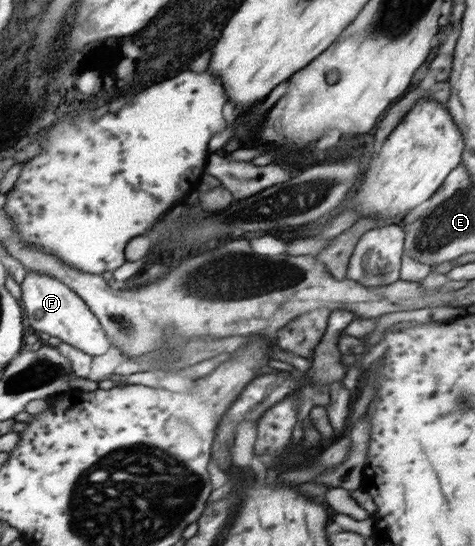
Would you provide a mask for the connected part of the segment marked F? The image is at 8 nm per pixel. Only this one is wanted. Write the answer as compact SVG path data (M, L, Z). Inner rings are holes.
M26 272L24 280L19 285L20 302L27 313L32 333L44 332L48 336L54 336L62 343L70 344L91 357L100 356L102 352L108 350L110 344L104 332L100 330L99 319L75 291L66 288L66 285L56 278L38 272Z

